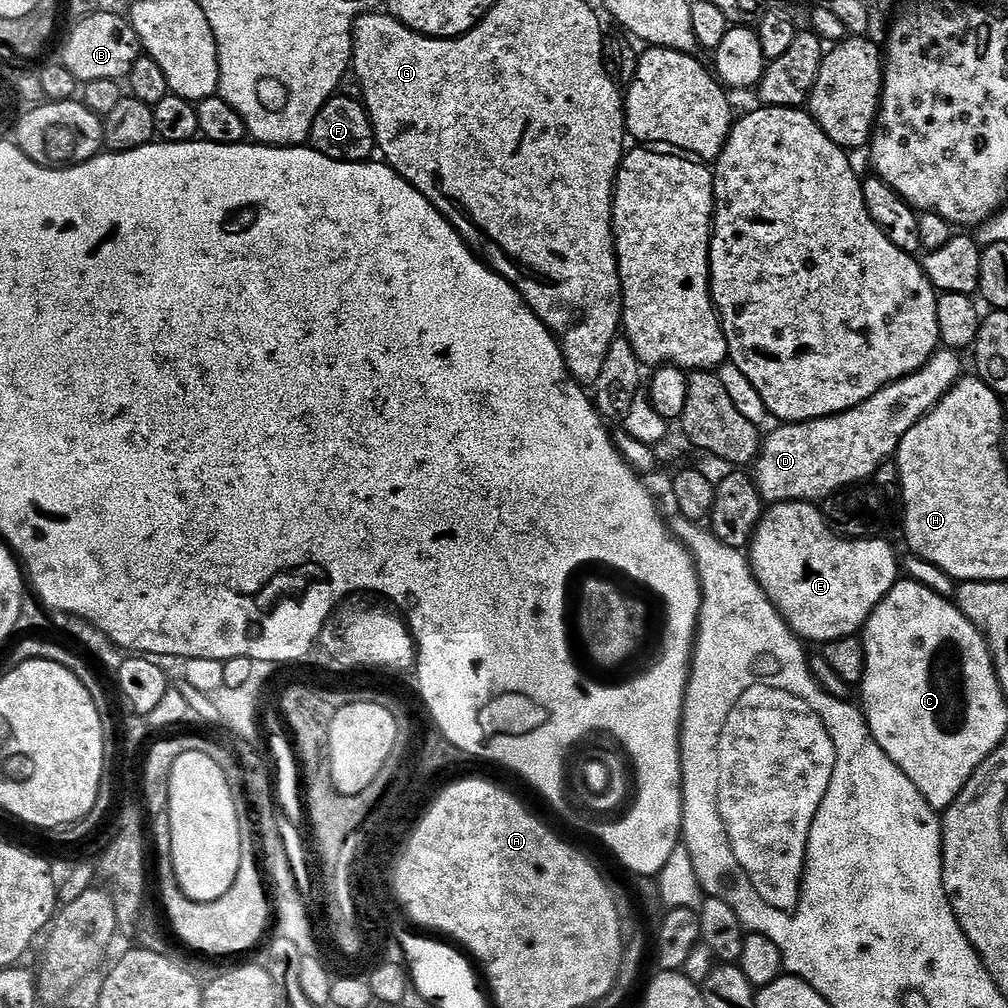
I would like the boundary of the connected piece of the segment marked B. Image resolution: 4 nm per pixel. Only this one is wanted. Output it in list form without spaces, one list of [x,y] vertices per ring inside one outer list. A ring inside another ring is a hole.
[[[101,10],[93,16],[86,16],[75,21],[72,33],[64,44],[64,56],[62,62],[70,74],[78,82],[97,80],[98,78],[110,78],[123,81],[132,73],[134,62],[140,59],[142,49],[140,39],[131,23],[112,12]]]

